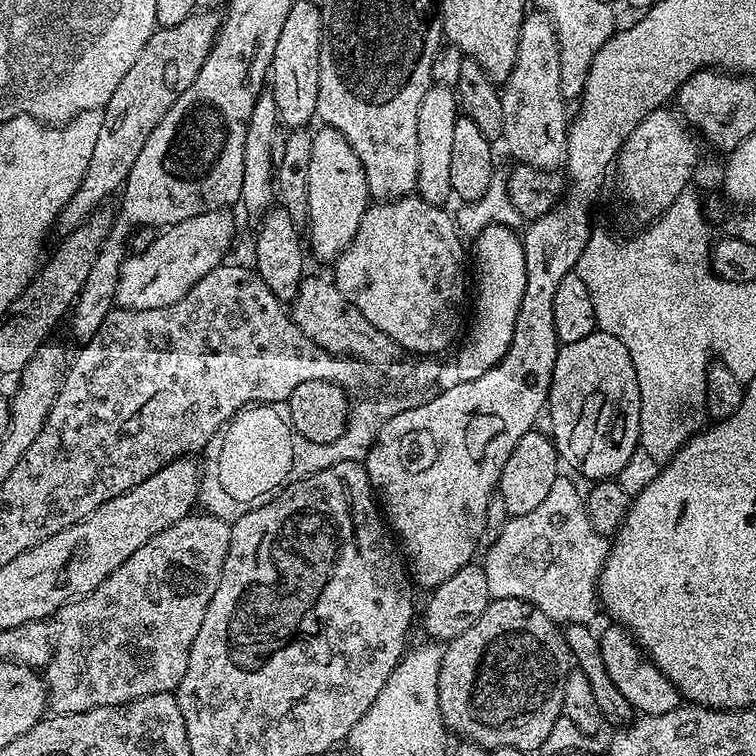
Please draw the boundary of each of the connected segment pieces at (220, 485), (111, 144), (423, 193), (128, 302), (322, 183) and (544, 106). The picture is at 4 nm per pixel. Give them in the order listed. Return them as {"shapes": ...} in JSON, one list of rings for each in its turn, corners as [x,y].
{"shapes":[[[[284,402],[253,404],[237,412],[223,429],[219,444],[220,449],[209,446],[202,453],[198,504],[207,515],[225,522],[266,506],[276,493],[319,469],[316,447],[320,444],[302,438],[302,434],[294,430],[290,410]]],[[[197,10],[186,18],[186,22],[178,22],[178,26],[157,27],[152,37],[146,42],[146,46],[142,46],[138,58],[134,58],[134,66],[126,70],[126,78],[118,82],[118,90],[110,94],[108,103],[102,109],[98,142],[94,142],[94,154],[90,154],[90,166],[86,166],[86,174],[78,190],[74,190],[70,202],[66,202],[66,206],[60,211],[58,217],[58,228],[61,228],[61,233],[73,232],[95,208],[101,207],[107,201],[104,200],[107,196],[114,192],[119,193],[123,189],[126,178],[130,174],[130,166],[134,166],[138,154],[142,154],[142,146],[146,146],[146,138],[154,134],[154,126],[162,122],[166,110],[170,110],[170,106],[174,106],[176,99],[192,85],[194,78],[198,78],[198,70],[202,70],[216,41],[216,35],[220,33],[221,19],[219,11]]],[[[433,83],[422,94],[422,103],[418,106],[418,178],[416,192],[427,204],[447,205],[453,199],[450,186],[450,158],[454,139],[454,122],[458,115],[456,109],[458,96],[451,87]]],[[[228,210],[198,214],[177,224],[170,224],[153,238],[142,253],[129,255],[118,278],[115,303],[130,310],[154,310],[176,304],[210,270],[225,263],[228,247],[236,236],[233,213]]],[[[320,126],[317,129],[311,133],[313,149],[306,244],[310,249],[311,259],[313,256],[314,259],[331,265],[348,249],[350,242],[358,234],[358,222],[362,222],[362,214],[368,209],[370,197],[362,162],[358,162],[358,154],[354,154],[350,142],[346,142],[346,138],[342,138],[342,134],[333,128]]],[[[539,10],[525,15],[518,38],[518,54],[514,70],[502,86],[503,143],[508,143],[512,160],[534,166],[538,170],[557,171],[564,163],[568,149],[569,113],[564,113],[566,101],[559,78],[559,42],[551,17]]]]}

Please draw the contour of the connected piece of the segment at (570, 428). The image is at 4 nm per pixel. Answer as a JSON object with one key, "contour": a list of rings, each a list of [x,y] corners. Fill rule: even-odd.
{"contour":[[[595,331],[586,338],[581,338],[578,342],[570,342],[569,344],[560,344],[556,350],[556,361],[554,362],[554,374],[550,382],[550,390],[548,391],[548,402],[546,405],[546,420],[552,423],[550,427],[550,435],[556,451],[563,463],[568,464],[572,468],[577,468],[582,475],[588,479],[588,482],[599,482],[601,480],[610,480],[616,478],[619,472],[634,454],[637,445],[640,442],[640,391],[638,390],[638,378],[634,374],[634,362],[630,362],[630,354],[626,354],[626,346],[622,346],[622,342],[618,342],[618,338],[614,338],[610,334],[602,331]]]}

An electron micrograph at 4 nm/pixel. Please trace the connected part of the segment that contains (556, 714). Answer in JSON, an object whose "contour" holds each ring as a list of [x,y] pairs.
{"contour":[[[502,598],[501,600],[489,600],[486,610],[482,610],[482,615],[478,617],[478,622],[466,630],[466,634],[458,634],[458,638],[447,641],[444,648],[444,657],[441,660],[441,669],[438,675],[438,706],[441,708],[441,718],[449,733],[461,732],[465,741],[478,744],[482,748],[493,749],[498,746],[514,746],[514,750],[522,750],[525,754],[532,752],[539,753],[544,741],[550,735],[550,730],[554,727],[563,713],[562,690],[566,690],[566,678],[569,672],[573,671],[574,661],[570,650],[566,646],[566,638],[563,631],[552,623],[542,610],[538,610],[530,602],[519,600],[518,598]]]}

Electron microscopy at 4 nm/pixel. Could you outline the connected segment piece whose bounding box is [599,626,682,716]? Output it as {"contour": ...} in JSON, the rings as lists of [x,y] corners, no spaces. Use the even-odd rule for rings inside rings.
{"contour":[[[611,627],[599,633],[602,663],[606,666],[606,674],[610,674],[611,681],[614,682],[614,686],[618,686],[619,693],[629,702],[630,708],[640,716],[653,716],[670,714],[670,710],[681,707],[680,692],[670,682],[670,678],[666,678],[666,674],[658,670],[648,653],[633,640],[632,633],[627,628]]]}

